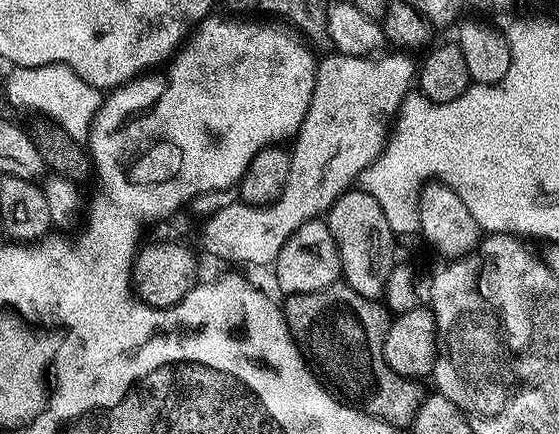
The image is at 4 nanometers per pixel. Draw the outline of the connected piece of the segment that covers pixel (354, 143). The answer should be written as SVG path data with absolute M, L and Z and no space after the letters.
M392 50L392 55L376 54L372 57L370 54L363 56L349 56L338 53L330 53L318 60L315 68L315 88L313 89L313 101L309 101L309 113L305 113L305 121L299 127L298 135L294 136L293 146L294 155L289 165L289 177L285 181L285 189L281 193L281 197L277 201L273 201L264 207L251 207L248 203L242 201L235 202L221 209L217 213L212 213L206 218L207 225L203 229L203 247L211 255L216 255L219 259L224 259L227 263L248 263L251 267L263 267L274 264L275 259L281 253L281 249L285 245L285 241L289 241L291 234L297 229L301 229L301 225L305 225L310 219L318 219L331 206L333 206L344 193L352 190L356 186L357 180L362 176L363 171L367 167L375 163L375 159L382 154L389 140L389 132L392 130L391 118L394 120L399 113L399 107L403 104L403 98L412 94L413 84L417 79L417 63L410 59L410 54L404 53L402 50Z

